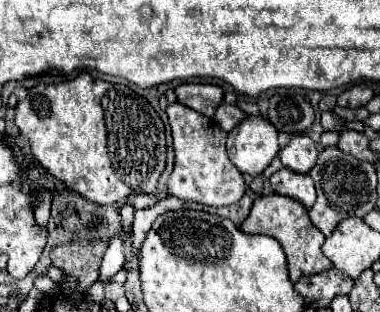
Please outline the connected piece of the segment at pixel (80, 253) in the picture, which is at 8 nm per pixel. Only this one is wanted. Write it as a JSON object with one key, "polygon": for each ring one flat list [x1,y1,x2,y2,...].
{"polygon":[[71,242,55,246,51,250,51,260,53,266,65,270,69,276,77,276,79,294,83,296,85,290,99,278,99,266,105,250,105,242]]}

